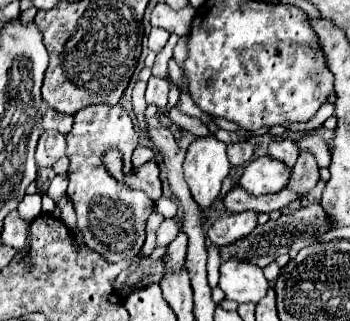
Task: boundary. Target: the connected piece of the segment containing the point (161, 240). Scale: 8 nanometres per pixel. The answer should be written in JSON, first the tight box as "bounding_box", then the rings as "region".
{"bounding_box":[158,218,180,246],"region":[[[166,218],[158,228],[158,246],[168,246],[168,242],[180,232],[180,222],[176,218]]]}

